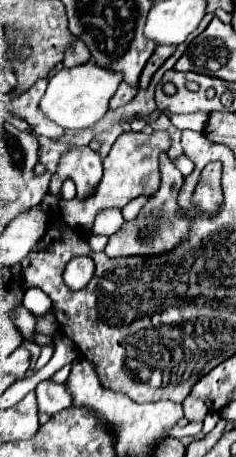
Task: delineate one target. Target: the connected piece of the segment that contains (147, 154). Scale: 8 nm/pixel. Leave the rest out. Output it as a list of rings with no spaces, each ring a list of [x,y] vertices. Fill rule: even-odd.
[[[152,132],[152,134],[122,134],[110,154],[104,158],[104,176],[96,188],[96,192],[86,200],[60,200],[60,210],[70,224],[70,228],[80,232],[90,232],[94,218],[100,210],[106,208],[124,208],[132,198],[146,194],[152,196],[160,186],[160,174],[158,174],[158,154],[162,150],[168,150],[170,136],[166,132]]]

